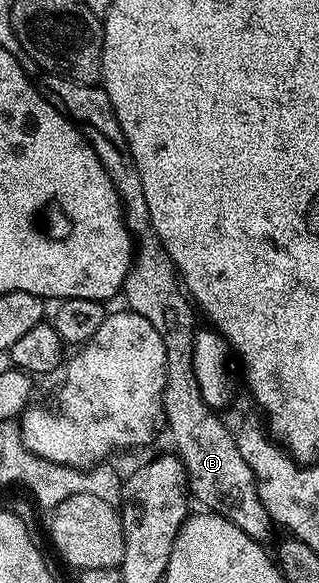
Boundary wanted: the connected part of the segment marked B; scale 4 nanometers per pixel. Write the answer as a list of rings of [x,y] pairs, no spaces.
[[[41,74],[36,77],[35,83],[38,90],[43,94],[43,98],[47,98],[47,102],[51,102],[51,106],[55,106],[55,110],[59,110],[64,114],[69,121],[71,121],[74,126],[78,128],[79,131],[83,134],[83,138],[88,144],[90,144],[95,150],[95,154],[99,158],[99,162],[103,162],[103,170],[107,170],[107,174],[111,178],[111,182],[115,186],[115,190],[121,198],[121,209],[125,211],[125,224],[129,228],[129,233],[133,236],[135,241],[135,251],[133,254],[133,264],[129,267],[129,273],[125,279],[125,286],[123,289],[123,297],[127,303],[128,311],[139,314],[143,318],[147,318],[147,322],[151,322],[151,326],[155,326],[155,330],[159,333],[159,338],[163,342],[165,347],[165,386],[161,390],[161,407],[163,409],[163,424],[167,429],[169,427],[169,432],[173,435],[173,444],[175,447],[176,455],[181,458],[181,465],[185,468],[185,478],[187,481],[187,492],[194,501],[197,500],[201,503],[201,506],[204,506],[208,511],[215,512],[219,516],[226,516],[231,522],[235,522],[235,526],[239,526],[239,530],[243,530],[249,537],[253,540],[260,540],[262,542],[268,541],[269,528],[271,529],[271,521],[267,510],[263,506],[263,502],[259,498],[259,490],[257,489],[257,483],[255,478],[251,474],[251,466],[247,466],[247,462],[243,462],[243,454],[239,454],[239,446],[237,445],[236,435],[220,420],[218,413],[214,409],[207,406],[207,402],[203,402],[203,396],[199,390],[199,378],[195,378],[195,366],[193,365],[193,340],[197,337],[198,327],[193,326],[193,312],[195,316],[195,308],[191,303],[190,297],[186,295],[183,291],[182,285],[179,283],[179,277],[177,275],[177,268],[171,262],[171,258],[167,254],[167,250],[159,242],[159,238],[155,234],[155,230],[151,226],[149,221],[149,211],[147,210],[147,198],[143,194],[143,178],[139,178],[139,166],[135,166],[135,158],[131,154],[131,146],[127,146],[127,134],[123,134],[123,126],[119,126],[119,118],[115,118],[115,110],[111,106],[111,98],[107,98],[104,87],[95,85],[95,84],[80,84],[75,82],[71,78],[66,76],[54,76],[52,74]]]

